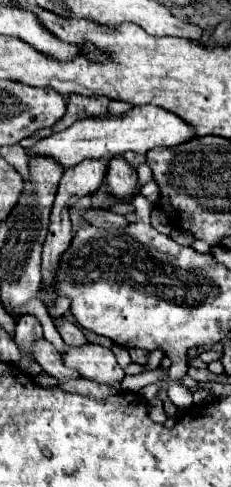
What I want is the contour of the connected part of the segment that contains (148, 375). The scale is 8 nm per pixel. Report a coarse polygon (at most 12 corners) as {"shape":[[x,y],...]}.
{"shape":[[162,368],[139,375],[126,375],[124,392],[137,393],[142,387],[164,378]]}

